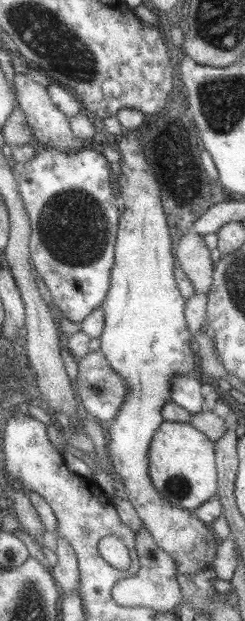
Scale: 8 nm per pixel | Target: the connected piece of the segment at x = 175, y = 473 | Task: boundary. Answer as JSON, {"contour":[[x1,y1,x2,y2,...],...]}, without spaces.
{"contour":[[164,420,149,442,148,474,156,492,166,502,194,512,217,491,213,441,189,423]]}

